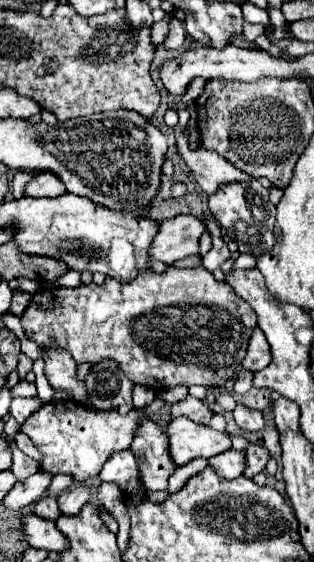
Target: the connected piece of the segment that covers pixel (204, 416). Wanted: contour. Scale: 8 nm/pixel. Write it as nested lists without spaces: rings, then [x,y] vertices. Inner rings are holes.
[[[190,395],[186,399],[174,403],[170,407],[170,415],[172,417],[180,417],[182,415],[182,417],[192,419],[194,423],[200,423],[200,425],[208,425],[210,419],[212,419],[212,411],[206,405],[206,401],[200,401],[200,399],[190,397]]]

